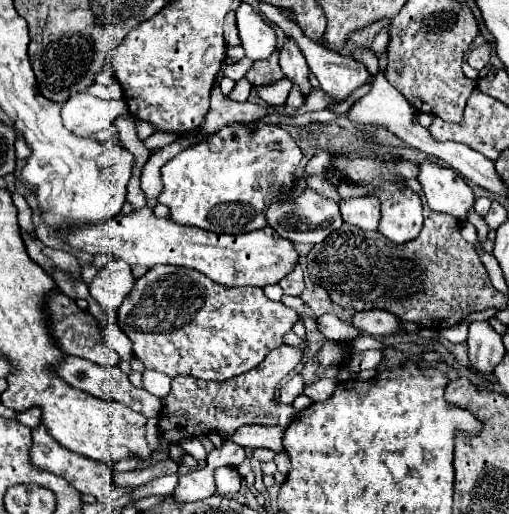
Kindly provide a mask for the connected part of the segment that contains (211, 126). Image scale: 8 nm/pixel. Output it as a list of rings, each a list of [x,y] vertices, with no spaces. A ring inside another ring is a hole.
[[[214,86],[210,94],[210,110],[204,116],[200,130],[182,134],[178,138],[190,140],[190,138],[196,138],[196,136],[206,134],[206,132],[216,132],[228,122],[252,122],[252,120],[260,120],[260,118],[274,114],[274,112],[281,114],[282,108],[283,106],[258,106],[252,102],[234,102],[234,100],[224,96],[218,86]]]

